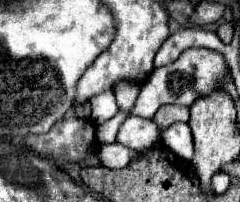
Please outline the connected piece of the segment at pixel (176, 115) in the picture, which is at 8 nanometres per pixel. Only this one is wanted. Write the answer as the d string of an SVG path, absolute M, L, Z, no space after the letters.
M168 104L162 106L156 114L154 114L154 122L158 126L160 132L164 132L168 126L172 126L174 122L188 122L188 108L186 106L178 106L178 104Z

